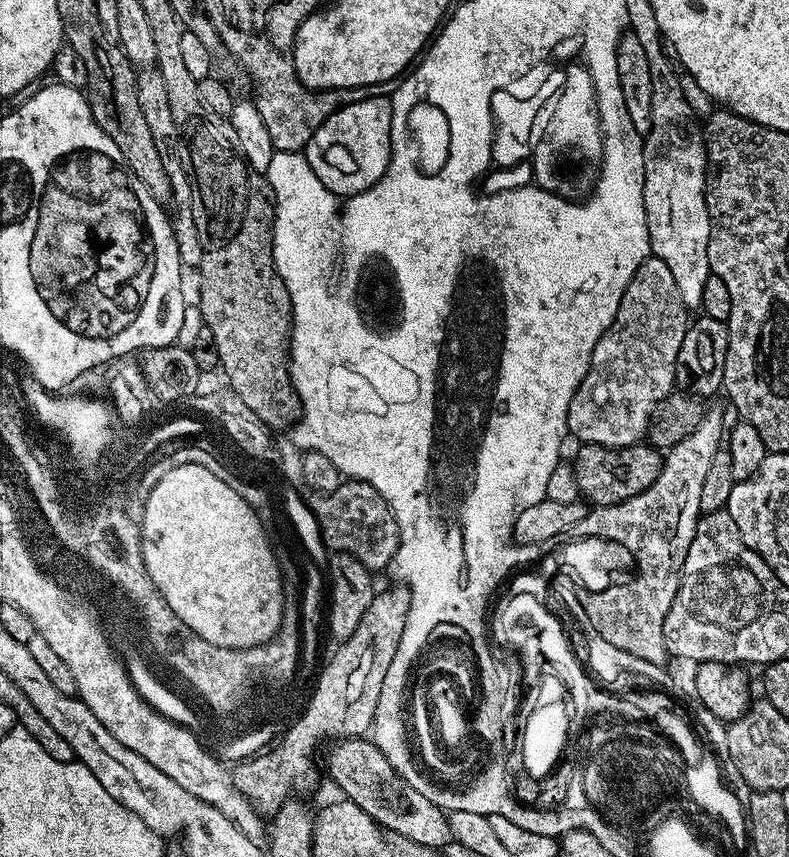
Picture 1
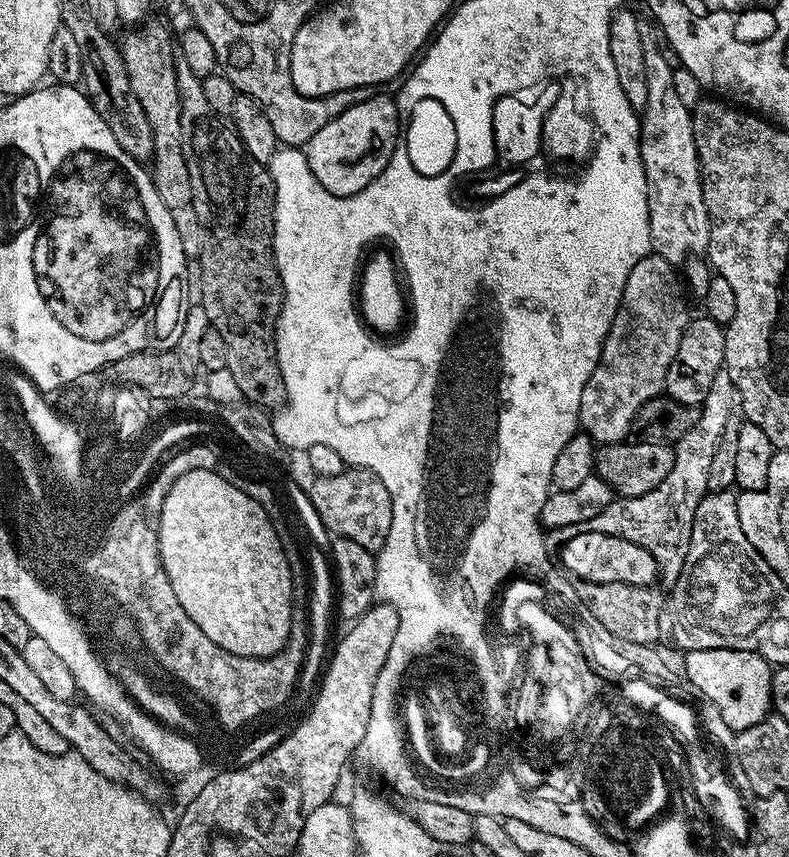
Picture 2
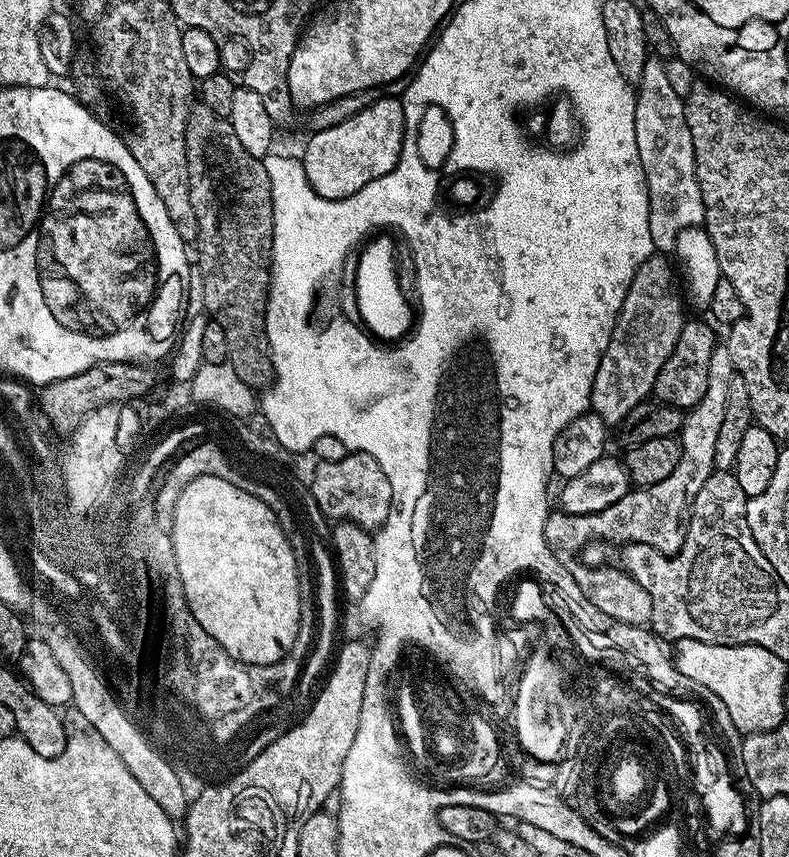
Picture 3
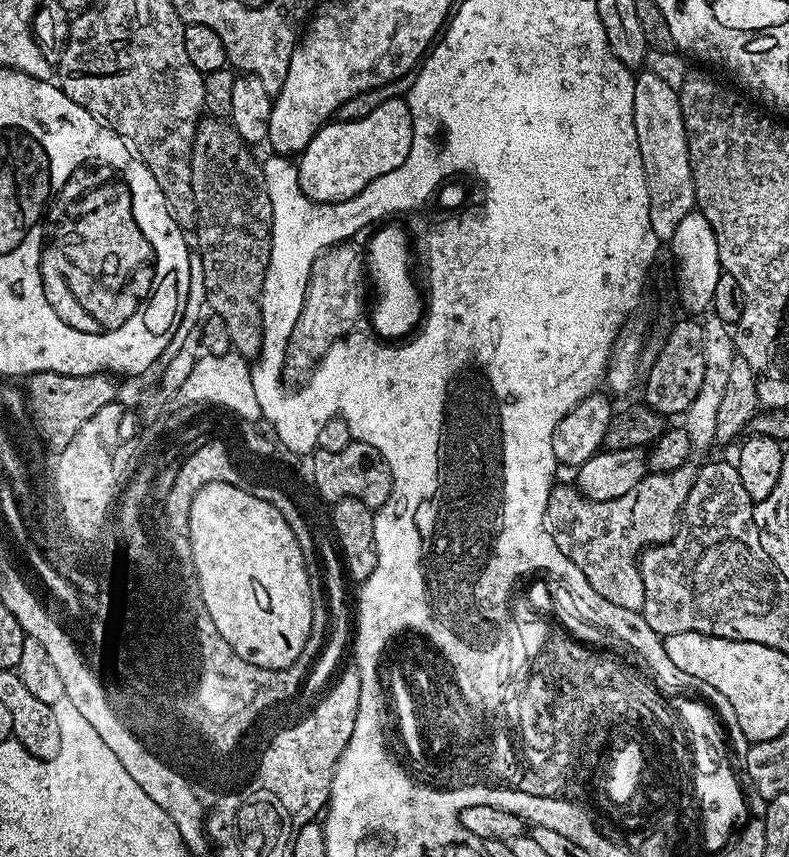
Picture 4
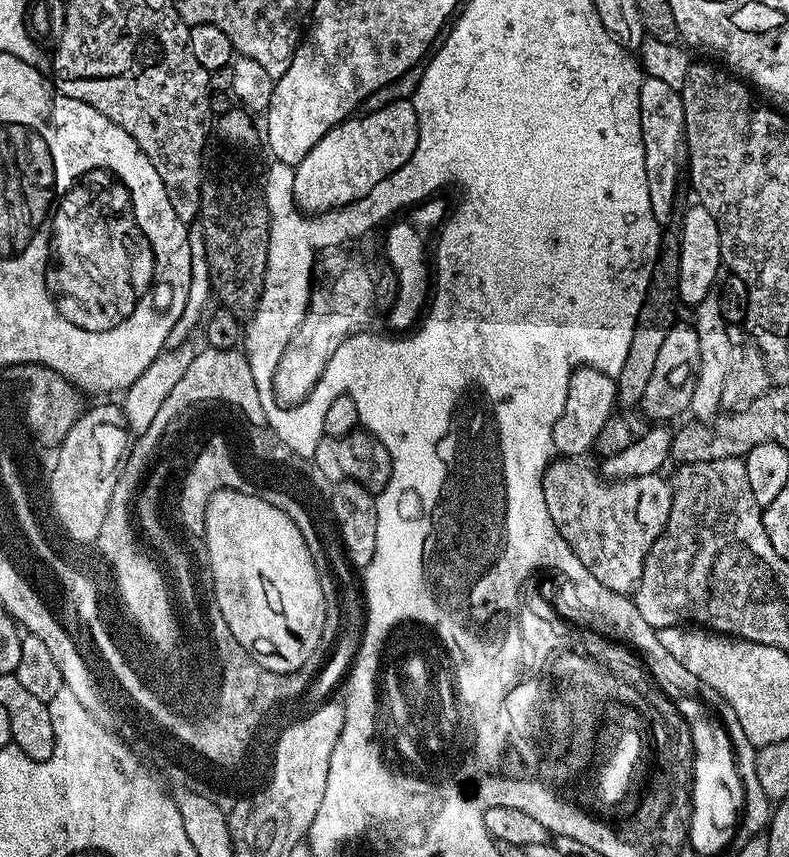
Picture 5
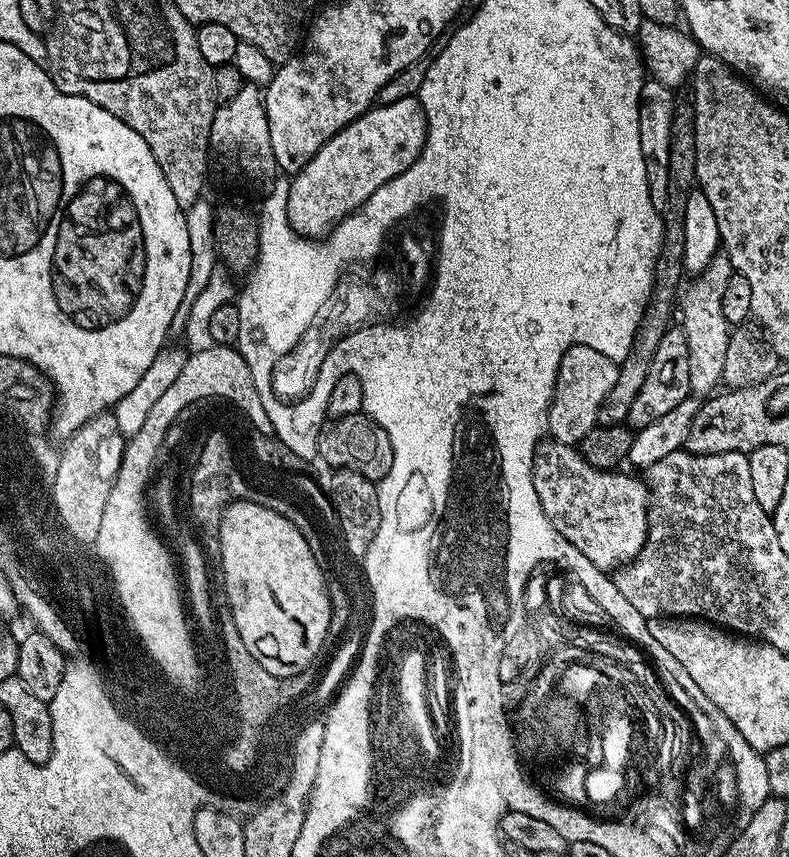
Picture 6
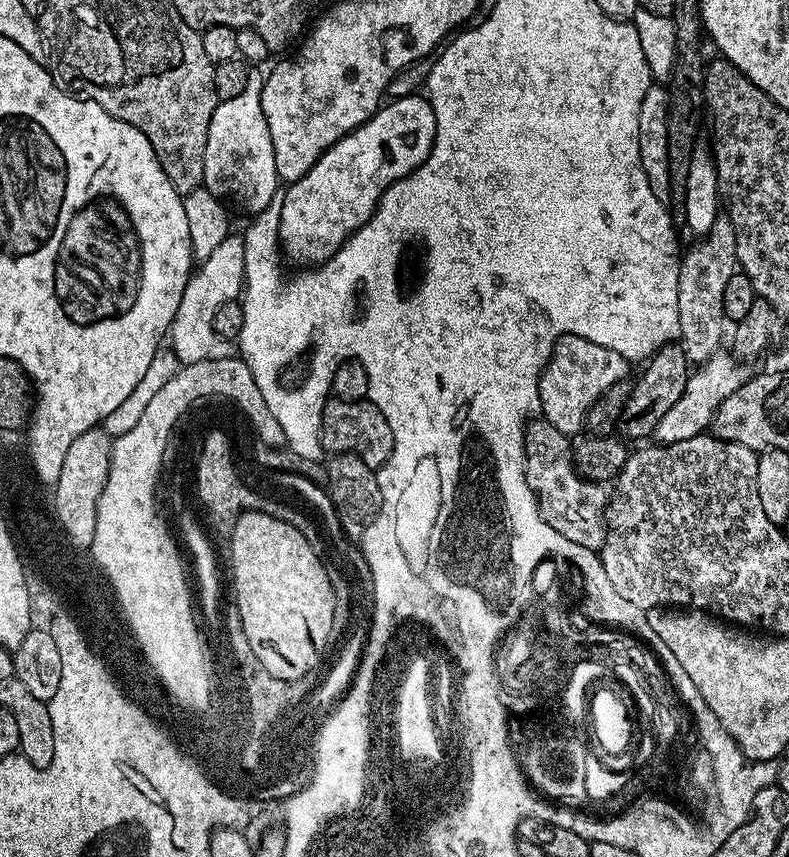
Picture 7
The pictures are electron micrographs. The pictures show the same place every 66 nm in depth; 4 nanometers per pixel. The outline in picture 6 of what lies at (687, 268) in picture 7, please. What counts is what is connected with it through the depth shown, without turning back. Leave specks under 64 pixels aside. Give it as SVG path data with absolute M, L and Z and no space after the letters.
M717 254L710 266L706 270L695 273L692 285L688 288L688 293L683 293L682 304L684 300L684 321L682 327L686 334L686 342L690 342L690 386L692 393L698 398L708 398L717 391L716 383L719 385L724 378L724 367L726 366L726 346L732 337L732 328L726 322L722 314L722 297L726 295L726 282L730 282L732 277L732 263L727 254Z

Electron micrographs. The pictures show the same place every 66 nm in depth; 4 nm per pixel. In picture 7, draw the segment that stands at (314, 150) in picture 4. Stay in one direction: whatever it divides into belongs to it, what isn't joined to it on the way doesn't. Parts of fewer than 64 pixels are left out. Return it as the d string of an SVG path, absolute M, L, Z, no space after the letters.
M423 95L398 96L377 108L367 122L334 142L302 178L283 189L280 200L283 255L300 264L296 266L319 266L329 260L371 219L385 190L422 166L435 141L434 110Z

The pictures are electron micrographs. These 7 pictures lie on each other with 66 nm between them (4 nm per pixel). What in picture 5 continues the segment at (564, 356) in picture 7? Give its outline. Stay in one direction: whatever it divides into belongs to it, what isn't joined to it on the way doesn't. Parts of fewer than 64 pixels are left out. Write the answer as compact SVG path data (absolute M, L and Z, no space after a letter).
M577 367L568 387L566 406L562 406L558 422L554 422L553 449L564 458L584 458L587 452L591 453L595 449L598 434L613 416L616 407L615 379L609 373L601 372L599 368Z

